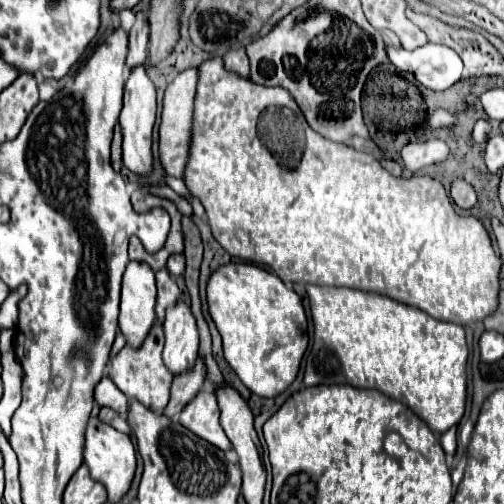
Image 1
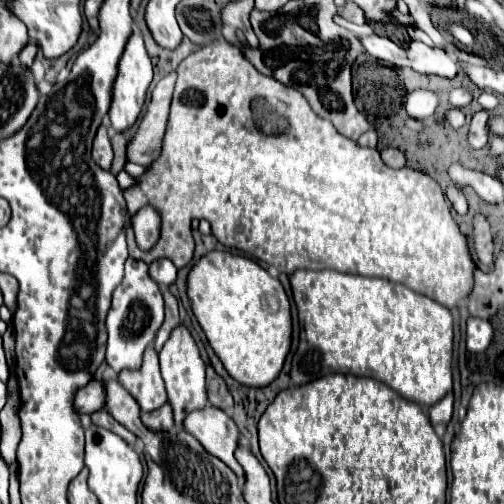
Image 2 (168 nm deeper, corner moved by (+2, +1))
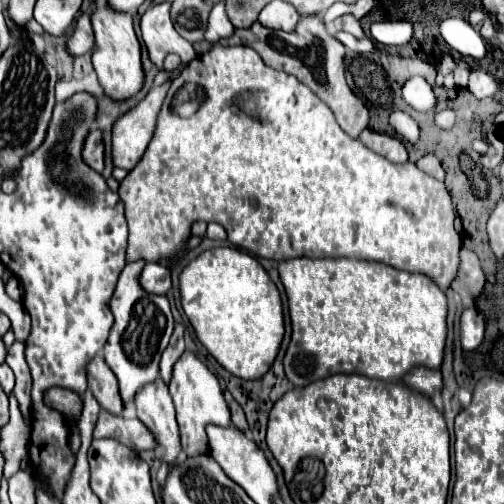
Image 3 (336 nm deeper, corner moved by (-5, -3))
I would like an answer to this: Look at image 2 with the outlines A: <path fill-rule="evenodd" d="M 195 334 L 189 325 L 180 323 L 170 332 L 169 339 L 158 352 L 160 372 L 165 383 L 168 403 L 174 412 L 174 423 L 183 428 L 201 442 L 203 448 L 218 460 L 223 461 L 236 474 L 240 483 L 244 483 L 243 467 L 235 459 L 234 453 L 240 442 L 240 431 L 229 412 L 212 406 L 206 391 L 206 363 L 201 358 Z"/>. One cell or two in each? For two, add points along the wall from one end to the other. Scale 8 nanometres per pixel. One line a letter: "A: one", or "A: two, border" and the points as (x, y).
A: two, border (208, 404), (193, 409), (182, 420), (182, 427)

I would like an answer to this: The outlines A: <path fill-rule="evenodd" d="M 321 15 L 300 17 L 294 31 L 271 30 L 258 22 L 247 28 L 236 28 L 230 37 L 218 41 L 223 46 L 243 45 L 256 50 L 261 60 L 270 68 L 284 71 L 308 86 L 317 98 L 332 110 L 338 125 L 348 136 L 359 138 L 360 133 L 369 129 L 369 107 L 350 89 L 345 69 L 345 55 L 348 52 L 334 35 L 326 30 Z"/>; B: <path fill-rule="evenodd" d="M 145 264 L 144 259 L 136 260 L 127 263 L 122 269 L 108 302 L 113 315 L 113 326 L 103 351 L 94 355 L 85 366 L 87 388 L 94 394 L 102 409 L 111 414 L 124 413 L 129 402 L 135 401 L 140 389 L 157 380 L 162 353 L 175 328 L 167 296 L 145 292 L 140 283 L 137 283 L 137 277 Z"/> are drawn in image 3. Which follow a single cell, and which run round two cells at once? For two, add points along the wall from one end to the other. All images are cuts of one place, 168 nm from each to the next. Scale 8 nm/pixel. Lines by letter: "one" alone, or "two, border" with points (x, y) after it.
A: one
B: two, border (102, 352), (104, 362), (115, 376), (120, 399), (125, 406)

